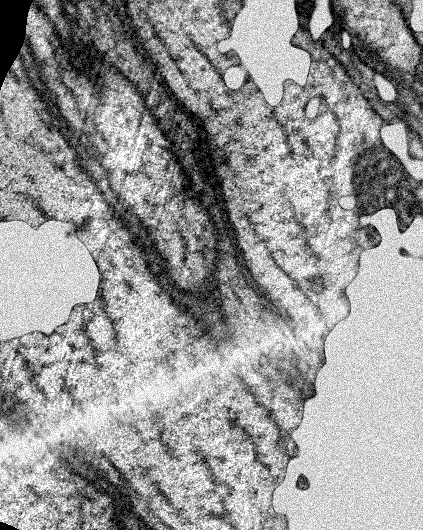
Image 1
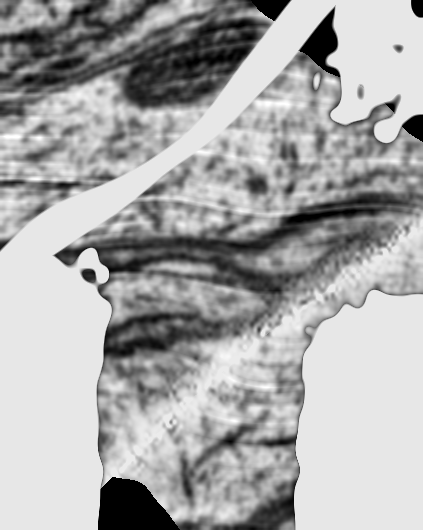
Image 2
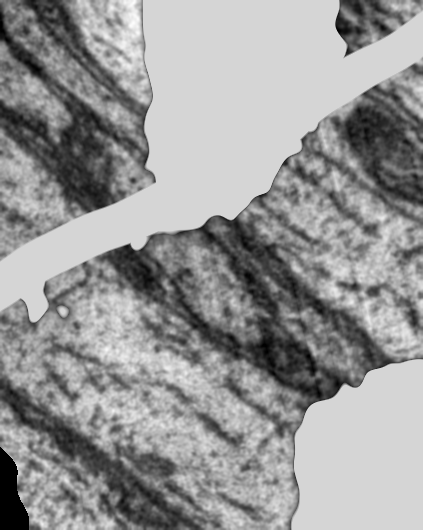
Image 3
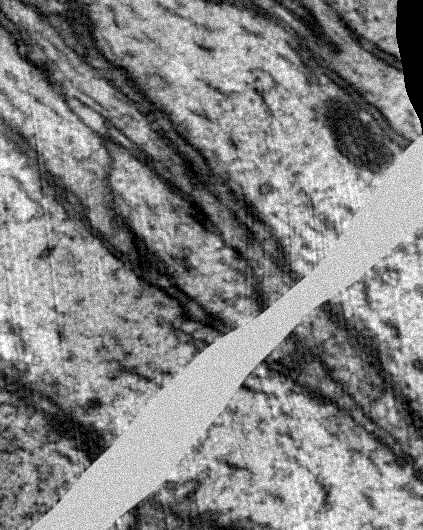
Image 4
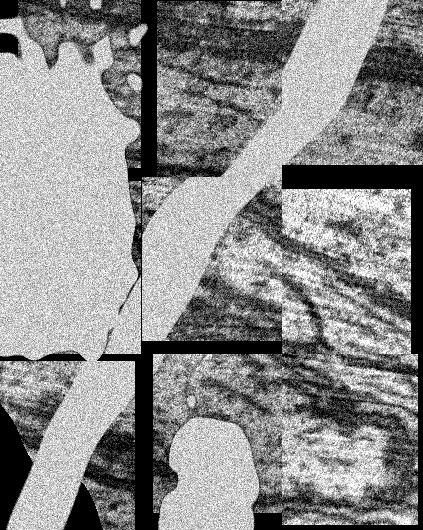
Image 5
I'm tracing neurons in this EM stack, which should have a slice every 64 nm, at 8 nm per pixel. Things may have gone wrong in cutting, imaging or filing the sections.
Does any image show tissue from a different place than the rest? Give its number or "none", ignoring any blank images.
none

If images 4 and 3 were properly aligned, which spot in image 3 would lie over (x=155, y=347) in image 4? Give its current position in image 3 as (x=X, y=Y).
(x=175, y=374)

